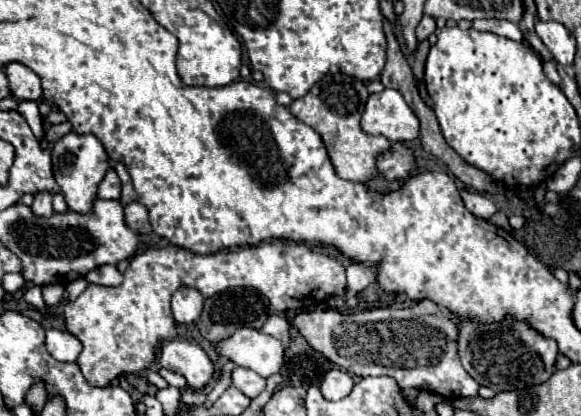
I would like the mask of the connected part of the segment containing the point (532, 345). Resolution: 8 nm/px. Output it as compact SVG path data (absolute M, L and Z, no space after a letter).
M456 316L456 326L458 326L458 356L462 360L464 370L478 384L488 386L494 392L542 384L554 372L558 344L552 338L546 338L538 330L534 330L528 320L504 316L502 322L482 324L480 320L474 318Z

